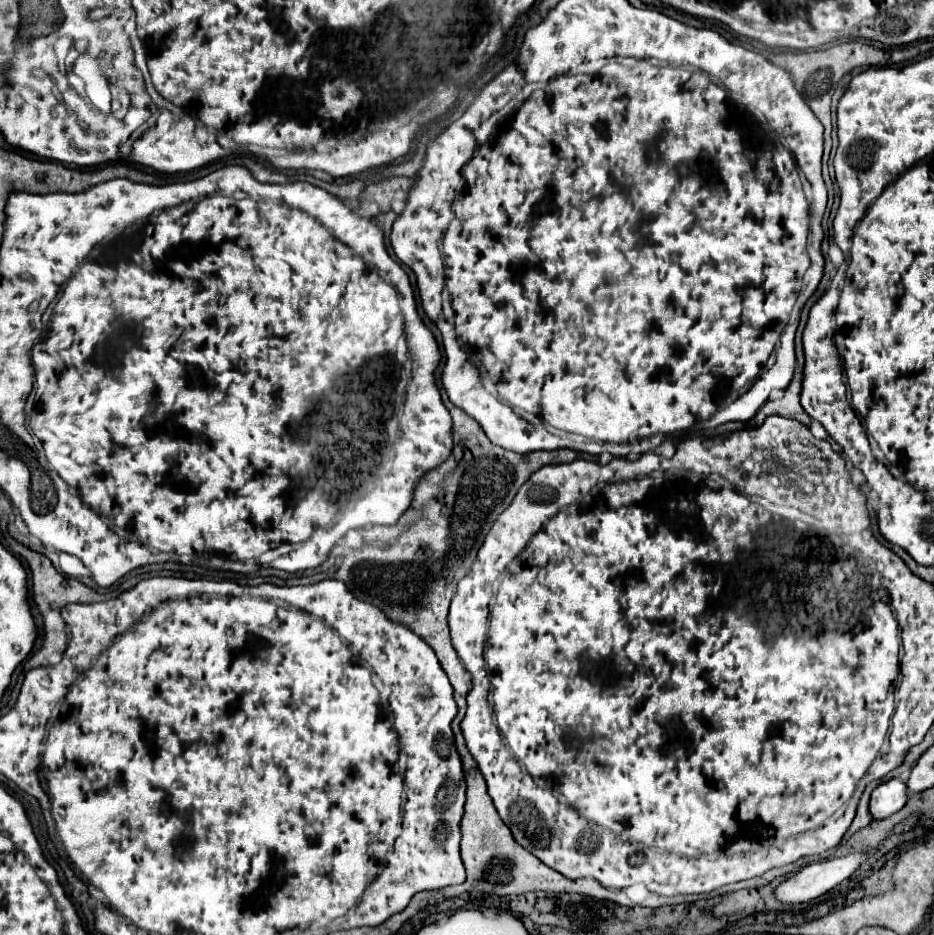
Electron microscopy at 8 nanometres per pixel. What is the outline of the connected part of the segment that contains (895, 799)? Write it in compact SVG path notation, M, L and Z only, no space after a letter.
M891 779L891 781L881 783L871 793L869 813L875 821L885 819L885 817L891 817L893 813L901 811L905 803L907 803L907 785L899 779Z

